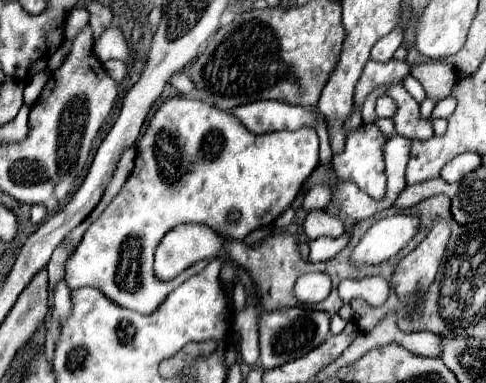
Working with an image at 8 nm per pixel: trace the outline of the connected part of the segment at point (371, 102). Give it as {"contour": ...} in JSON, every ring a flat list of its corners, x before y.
{"contour":[[381,86,381,88,375,90,375,92,371,92,371,94,365,98,363,108,361,108,361,112,363,112,363,122,365,122,365,124,373,124,373,122,375,122,375,102,377,102,377,98,383,96,383,94,385,94,385,86]]}

